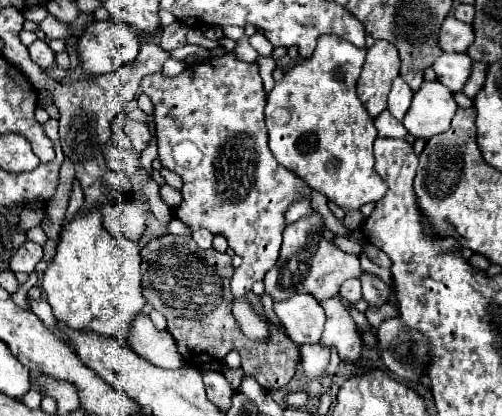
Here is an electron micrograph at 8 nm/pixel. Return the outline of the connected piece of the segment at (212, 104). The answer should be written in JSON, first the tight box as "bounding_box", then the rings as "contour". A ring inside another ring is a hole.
{"bounding_box":[140,51,312,339],"contour":[[[232,51],[230,53],[224,53],[222,57],[210,57],[208,61],[202,61],[202,63],[192,63],[188,65],[178,77],[164,77],[162,73],[154,73],[154,75],[148,75],[142,79],[140,87],[142,91],[152,99],[152,105],[154,105],[154,125],[156,125],[156,143],[158,143],[158,157],[162,161],[162,165],[174,173],[178,173],[184,181],[184,187],[182,187],[182,195],[184,195],[184,201],[174,209],[174,217],[182,219],[184,223],[188,223],[192,229],[200,229],[200,227],[206,227],[208,231],[212,233],[222,233],[226,239],[228,239],[228,245],[230,249],[234,249],[236,255],[242,257],[242,265],[234,271],[234,277],[232,277],[232,293],[236,297],[234,301],[234,315],[238,317],[238,323],[242,327],[242,331],[246,333],[246,337],[250,339],[264,339],[268,337],[268,327],[266,323],[262,321],[260,315],[256,315],[252,309],[244,309],[244,295],[252,289],[252,285],[256,281],[262,281],[264,275],[272,269],[272,265],[276,265],[278,261],[278,255],[280,255],[280,245],[282,245],[282,229],[286,227],[286,221],[284,221],[284,213],[288,211],[288,207],[296,201],[302,201],[302,199],[310,199],[312,195],[312,189],[310,185],[306,185],[306,181],[300,181],[300,177],[296,173],[290,173],[288,169],[284,169],[282,165],[278,165],[278,161],[274,159],[274,155],[270,153],[270,147],[268,147],[268,131],[266,131],[266,125],[264,125],[264,107],[266,107],[266,99],[268,99],[268,93],[264,91],[264,83],[260,79],[260,73],[258,73],[258,63],[246,63],[242,59],[238,59]],[[192,149],[198,149],[200,151],[200,161],[192,161]]]}

